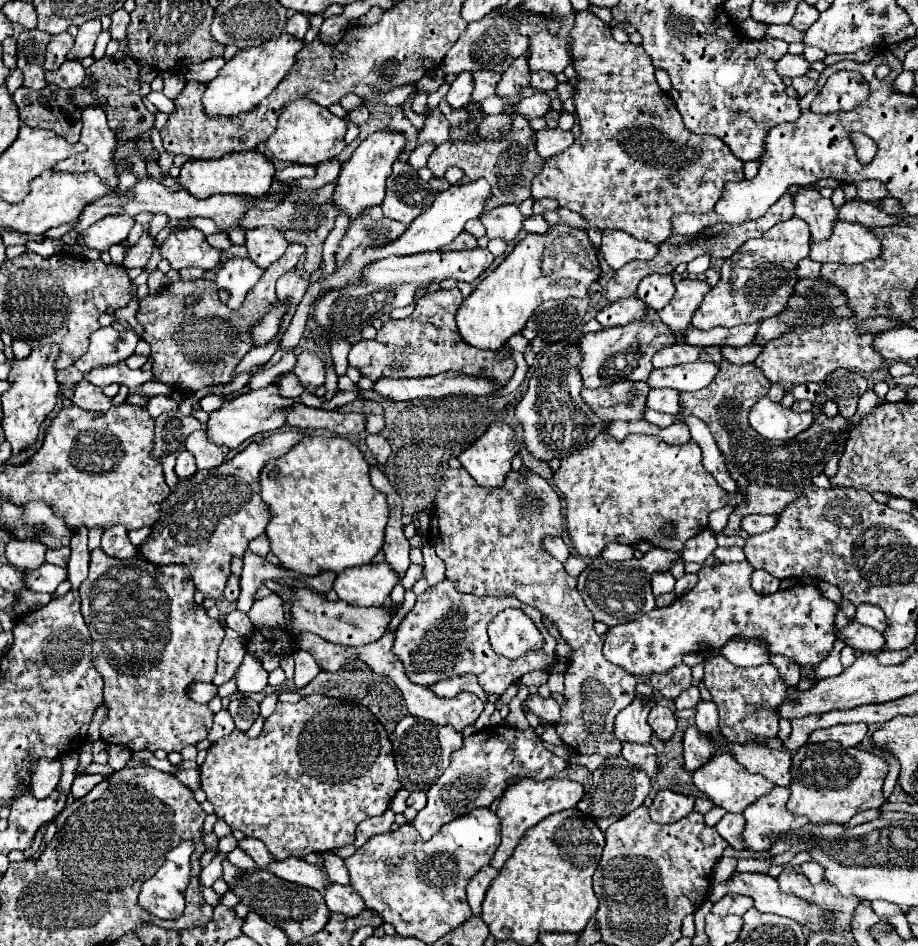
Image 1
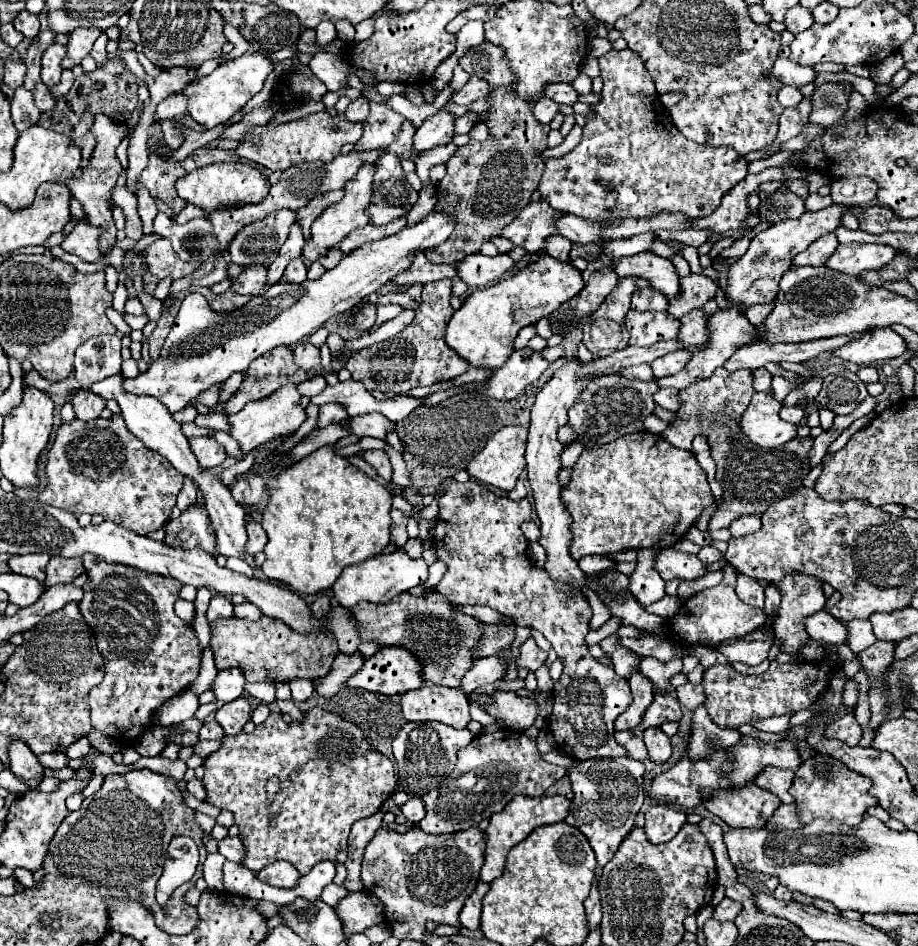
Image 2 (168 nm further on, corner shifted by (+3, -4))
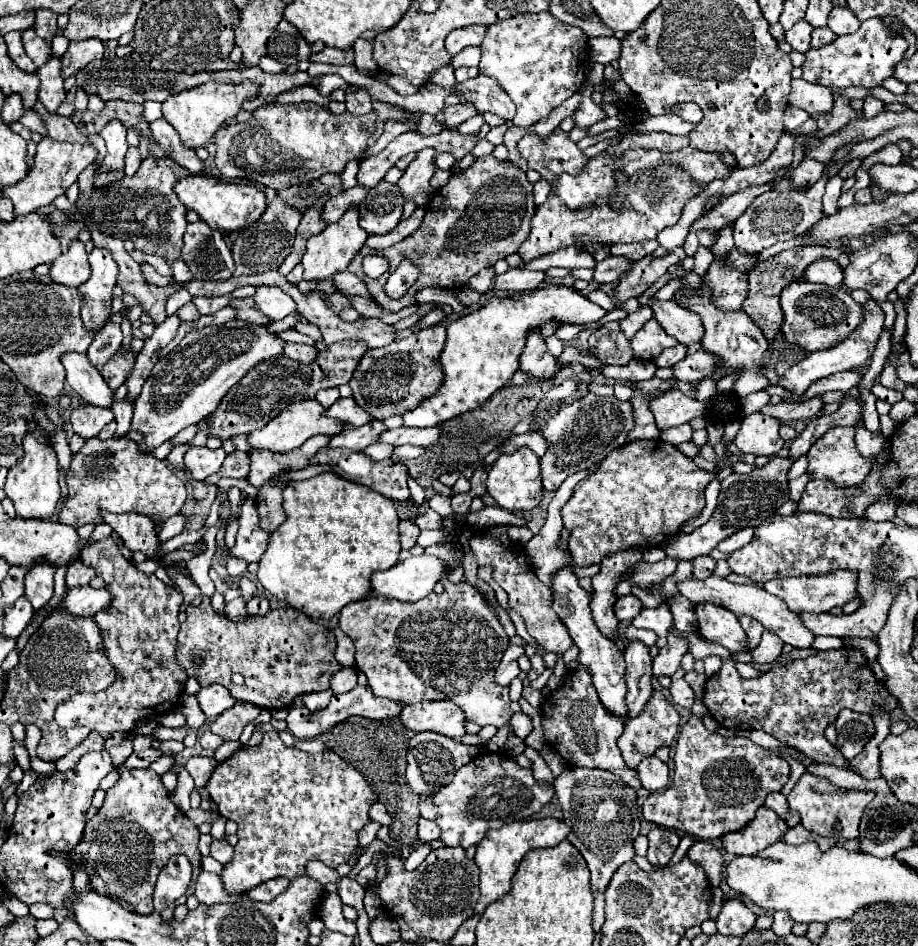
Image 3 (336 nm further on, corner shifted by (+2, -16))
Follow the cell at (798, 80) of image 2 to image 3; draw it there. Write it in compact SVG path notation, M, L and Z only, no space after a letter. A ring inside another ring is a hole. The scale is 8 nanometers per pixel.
M793 80L791 82L791 94L789 104L797 106L805 112L823 114L833 108L833 90L821 86L821 84L809 84L807 80Z

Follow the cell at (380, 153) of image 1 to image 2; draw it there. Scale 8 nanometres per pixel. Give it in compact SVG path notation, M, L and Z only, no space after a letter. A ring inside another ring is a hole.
M362 164L358 174L344 184L344 198L338 200L336 204L330 204L318 216L318 220L312 224L312 240L310 240L310 244L304 246L304 258L306 260L314 262L320 254L324 254L330 248L338 246L340 240L346 234L350 234L356 228L364 228L370 222L370 216L366 214L366 210L368 210L368 204L372 202L372 180L374 180L374 174L376 174L376 166L374 164Z

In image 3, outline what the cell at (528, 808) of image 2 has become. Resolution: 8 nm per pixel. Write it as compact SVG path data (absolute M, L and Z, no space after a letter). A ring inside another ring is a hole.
M543 818L543 820L523 820L523 822L509 822L497 830L489 830L487 838L477 846L475 864L479 868L479 890L481 896L473 906L475 914L483 914L485 908L497 900L501 900L511 890L511 878L515 876L521 858L535 848L553 848L563 842L569 834L569 826L563 820Z

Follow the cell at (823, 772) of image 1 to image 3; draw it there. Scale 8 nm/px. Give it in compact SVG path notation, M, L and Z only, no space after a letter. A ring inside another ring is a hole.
M805 772L795 788L789 792L787 796L787 802L789 802L789 808L799 812L801 814L801 824L811 830L813 834L819 834L819 836L831 836L833 834L833 826L835 824L841 824L841 832L839 836L845 838L845 840L853 840L859 836L859 820L861 820L861 814L863 810L867 808L867 804L875 798L873 792L861 792L861 790L843 790L843 788L837 788L833 786L829 780L823 780L821 776L815 776L815 774L809 774Z

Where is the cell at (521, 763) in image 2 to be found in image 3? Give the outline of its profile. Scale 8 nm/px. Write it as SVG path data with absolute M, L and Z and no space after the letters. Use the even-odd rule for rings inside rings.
M485 752L475 756L465 768L459 768L445 788L433 792L421 800L421 816L433 820L441 830L441 842L445 846L469 848L479 844L489 828L501 828L515 820L527 820L539 812L551 798L553 788L545 782L537 782L529 768L521 768L505 754Z

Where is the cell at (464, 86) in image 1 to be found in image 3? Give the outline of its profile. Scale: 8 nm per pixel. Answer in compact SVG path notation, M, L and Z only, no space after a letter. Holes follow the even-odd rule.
M425 148L403 172L401 180L397 182L397 188L405 200L413 200L417 206L429 204L429 196L431 196L429 180L435 172L435 164L433 164L435 156L437 152L433 148Z

